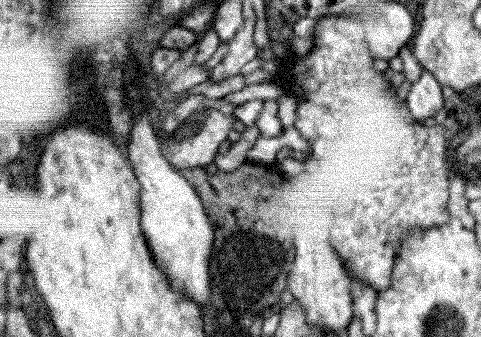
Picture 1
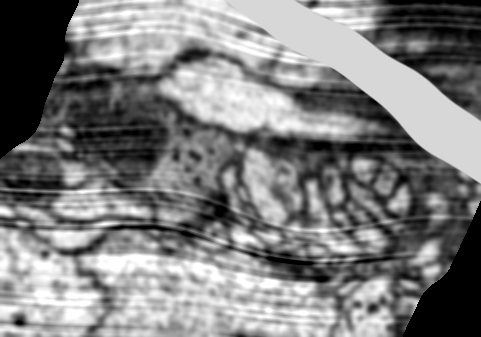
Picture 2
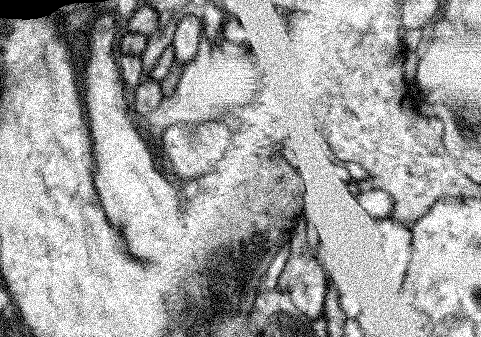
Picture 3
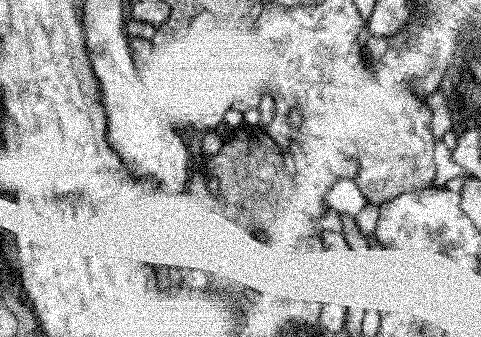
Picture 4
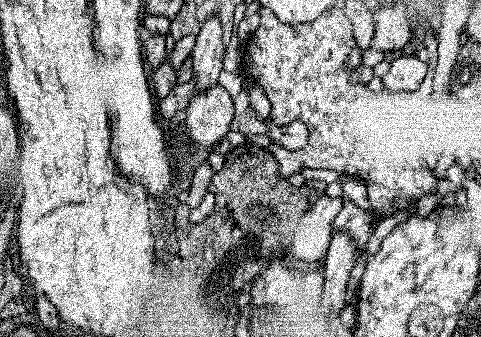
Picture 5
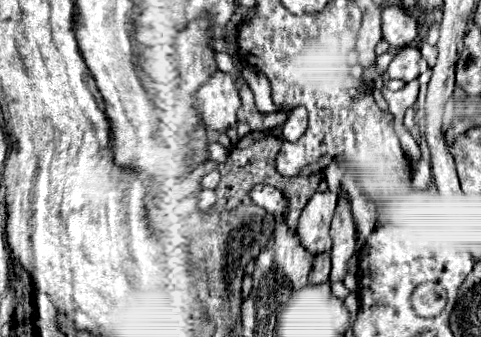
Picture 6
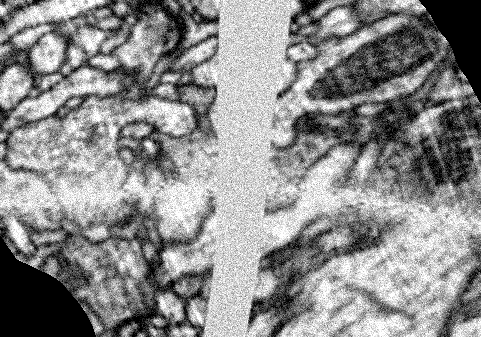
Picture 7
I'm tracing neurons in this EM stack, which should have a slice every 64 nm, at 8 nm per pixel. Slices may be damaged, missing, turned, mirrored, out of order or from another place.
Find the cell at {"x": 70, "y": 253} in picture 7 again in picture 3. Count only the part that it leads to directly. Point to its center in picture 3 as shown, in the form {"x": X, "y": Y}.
{"x": 174, "y": 1}

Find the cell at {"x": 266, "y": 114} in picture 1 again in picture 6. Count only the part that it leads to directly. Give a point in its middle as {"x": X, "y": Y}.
{"x": 295, "y": 128}

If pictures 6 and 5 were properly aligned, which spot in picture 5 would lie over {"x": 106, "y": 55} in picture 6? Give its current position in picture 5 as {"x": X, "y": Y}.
{"x": 110, "y": 41}

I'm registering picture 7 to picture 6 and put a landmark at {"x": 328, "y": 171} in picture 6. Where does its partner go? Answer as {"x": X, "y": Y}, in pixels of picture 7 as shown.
{"x": 176, "y": 79}

